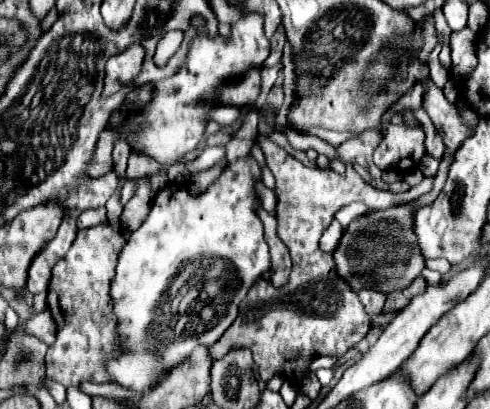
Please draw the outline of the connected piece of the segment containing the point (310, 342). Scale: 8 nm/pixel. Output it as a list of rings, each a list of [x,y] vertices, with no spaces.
[[[256,135],[256,143],[262,147],[266,165],[276,179],[276,233],[288,247],[292,257],[292,271],[288,283],[282,285],[282,289],[276,289],[266,279],[258,279],[250,287],[248,295],[238,307],[240,313],[236,321],[210,347],[210,355],[212,359],[218,359],[220,355],[228,353],[230,347],[248,347],[254,355],[254,363],[258,365],[262,381],[270,381],[274,375],[282,375],[290,383],[298,381],[300,387],[302,379],[310,371],[312,359],[320,355],[340,357],[372,329],[370,317],[366,315],[358,295],[348,283],[344,283],[340,275],[336,275],[332,255],[324,255],[318,247],[318,239],[322,237],[324,229],[332,223],[334,215],[342,207],[354,201],[362,201],[372,209],[388,209],[428,193],[432,189],[432,179],[424,179],[406,193],[390,193],[374,189],[370,183],[362,181],[352,165],[346,165],[346,175],[338,175],[330,169],[306,167],[266,135]]]

